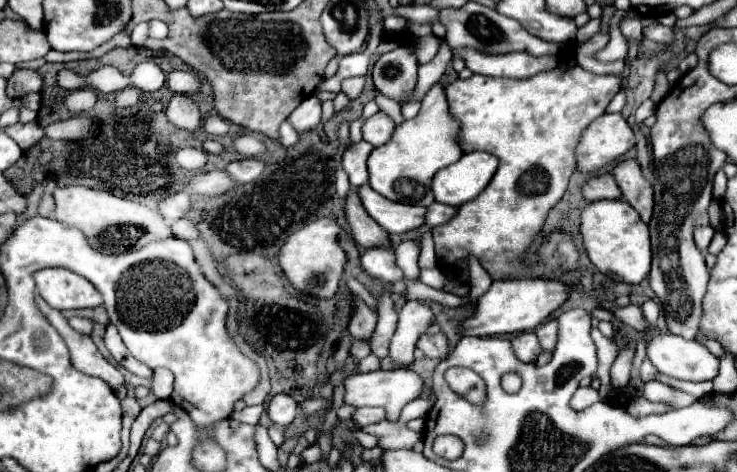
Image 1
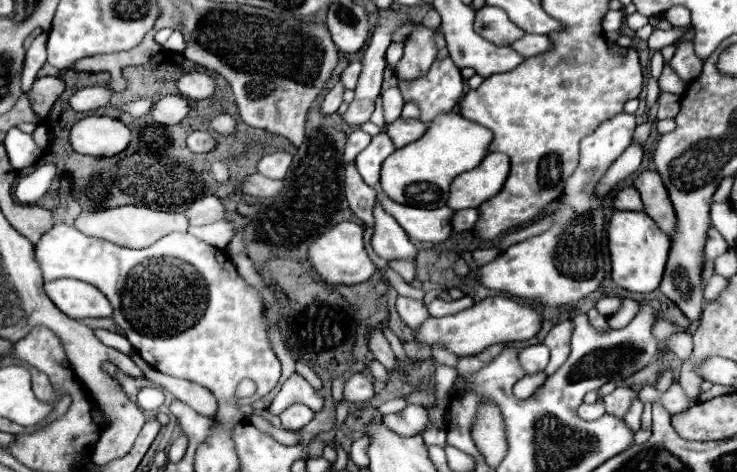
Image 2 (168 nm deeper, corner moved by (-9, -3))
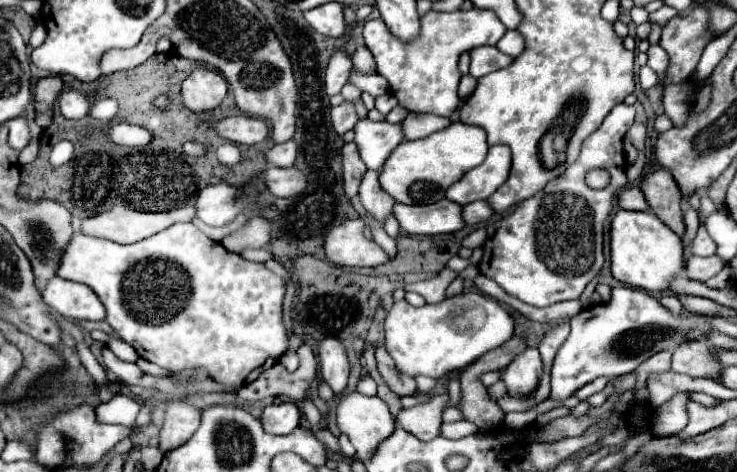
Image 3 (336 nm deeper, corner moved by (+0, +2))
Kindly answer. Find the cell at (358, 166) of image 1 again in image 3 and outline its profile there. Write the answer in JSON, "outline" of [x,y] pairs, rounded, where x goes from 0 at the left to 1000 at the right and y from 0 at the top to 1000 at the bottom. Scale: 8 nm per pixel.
{"outline":[[[490,250],[482,263],[482,301],[487,309],[487,326],[498,356],[517,360],[528,326],[550,301],[547,267],[522,258],[506,258],[501,250]]]}

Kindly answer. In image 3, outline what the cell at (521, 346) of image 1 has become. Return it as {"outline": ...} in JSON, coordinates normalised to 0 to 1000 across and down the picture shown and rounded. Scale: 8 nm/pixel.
{"outline":[[[715,737],[699,767],[693,767],[682,784],[682,809],[688,818],[688,835],[696,843],[718,843],[734,805],[737,792],[737,771],[734,771],[734,750],[729,737]]]}

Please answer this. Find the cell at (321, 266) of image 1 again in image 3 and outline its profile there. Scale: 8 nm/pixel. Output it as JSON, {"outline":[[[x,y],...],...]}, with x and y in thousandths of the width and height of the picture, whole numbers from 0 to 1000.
{"outline":[[[490,462],[449,483],[441,504],[444,551],[465,568],[503,568],[528,555],[525,534],[498,504],[493,483],[495,470]]]}

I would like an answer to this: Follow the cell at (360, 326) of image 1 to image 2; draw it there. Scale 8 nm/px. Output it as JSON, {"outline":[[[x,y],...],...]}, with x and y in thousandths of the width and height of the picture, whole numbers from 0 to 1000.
{"outline":[[[502,697],[502,706],[499,706],[499,739],[505,744],[505,752],[507,752],[526,786],[537,778],[535,744],[529,739],[529,727],[524,722],[524,714],[518,710],[516,697]]]}

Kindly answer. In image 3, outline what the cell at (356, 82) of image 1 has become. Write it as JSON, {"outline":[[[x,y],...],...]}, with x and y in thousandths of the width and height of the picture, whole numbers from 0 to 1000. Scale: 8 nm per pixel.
{"outline":[[[465,216],[463,225],[457,229],[449,229],[449,263],[452,263],[452,275],[465,288],[468,280],[479,275],[482,258],[484,258],[484,237],[482,237],[482,225],[476,216]]]}

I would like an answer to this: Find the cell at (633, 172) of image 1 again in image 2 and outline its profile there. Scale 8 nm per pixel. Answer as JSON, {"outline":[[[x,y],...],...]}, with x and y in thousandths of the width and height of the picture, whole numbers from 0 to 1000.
{"outline":[[[871,362],[860,379],[860,396],[874,426],[874,451],[879,451],[890,477],[909,498],[915,489],[915,447],[896,371],[890,362]]]}

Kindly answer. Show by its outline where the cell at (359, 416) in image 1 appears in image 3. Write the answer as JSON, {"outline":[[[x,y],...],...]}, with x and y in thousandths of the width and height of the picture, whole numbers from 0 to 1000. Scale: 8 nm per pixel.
{"outline":[[[590,835],[579,856],[544,869],[539,881],[539,903],[558,915],[574,936],[593,928],[598,919],[598,873],[607,847],[609,835]]]}

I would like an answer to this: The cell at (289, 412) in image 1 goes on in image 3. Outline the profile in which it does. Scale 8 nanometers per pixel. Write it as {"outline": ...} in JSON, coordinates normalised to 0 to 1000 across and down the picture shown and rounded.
{"outline":[[[400,852],[368,856],[354,877],[354,898],[365,919],[392,919],[406,903],[408,869]]]}

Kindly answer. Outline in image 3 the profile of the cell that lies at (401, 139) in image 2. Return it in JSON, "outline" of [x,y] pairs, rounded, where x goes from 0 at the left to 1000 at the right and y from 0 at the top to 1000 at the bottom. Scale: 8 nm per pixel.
{"outline":[[[552,242],[552,250],[544,263],[552,297],[569,297],[607,271],[612,254],[590,242]]]}

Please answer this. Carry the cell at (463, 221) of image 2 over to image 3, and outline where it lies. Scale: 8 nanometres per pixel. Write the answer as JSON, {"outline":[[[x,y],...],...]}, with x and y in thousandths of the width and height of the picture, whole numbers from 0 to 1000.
{"outline":[[[639,428],[628,441],[628,462],[634,475],[650,475],[669,458],[669,441],[661,428]]]}

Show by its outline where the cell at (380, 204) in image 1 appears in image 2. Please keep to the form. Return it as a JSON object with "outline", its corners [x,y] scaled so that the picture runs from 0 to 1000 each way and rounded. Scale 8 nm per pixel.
{"outline":[[[518,417],[516,430],[521,447],[540,468],[540,477],[551,489],[551,498],[556,498],[556,506],[597,515],[608,506],[613,494],[611,464],[616,447],[605,434],[594,443],[575,443],[575,439],[543,434],[529,417]]]}

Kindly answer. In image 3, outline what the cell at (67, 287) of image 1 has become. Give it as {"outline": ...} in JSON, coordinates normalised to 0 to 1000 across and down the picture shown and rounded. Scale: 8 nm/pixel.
{"outline":[[[75,585],[58,614],[58,640],[96,678],[140,678],[142,648],[132,623],[107,597]]]}

